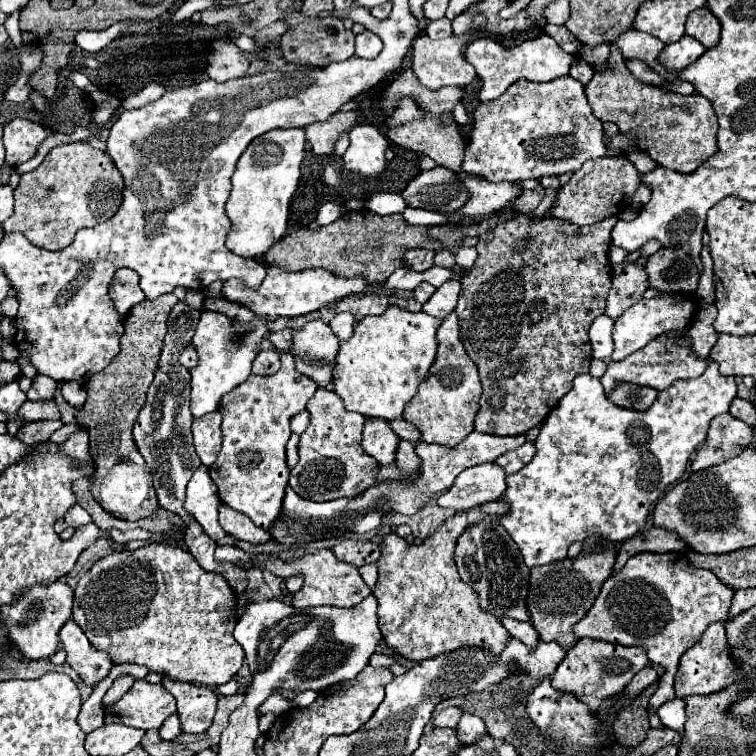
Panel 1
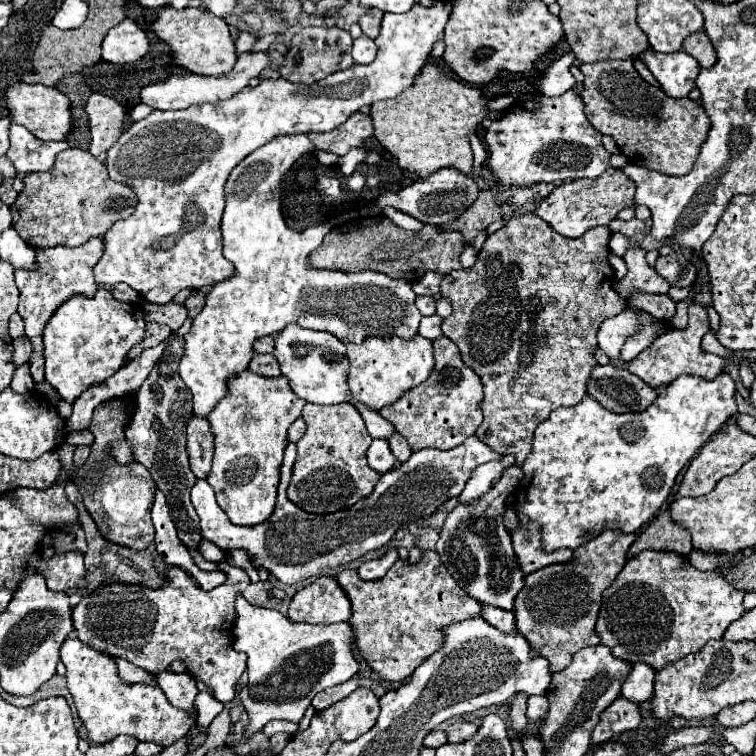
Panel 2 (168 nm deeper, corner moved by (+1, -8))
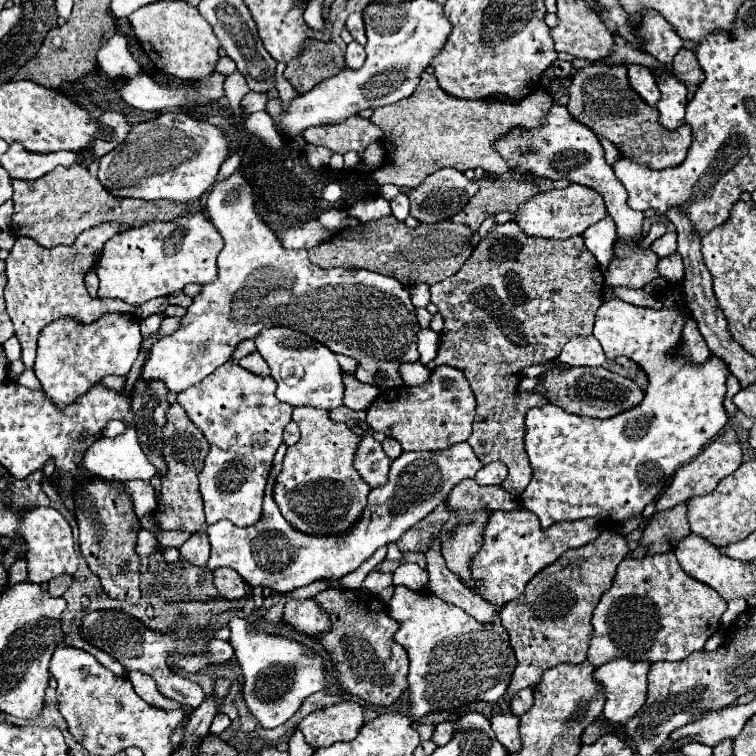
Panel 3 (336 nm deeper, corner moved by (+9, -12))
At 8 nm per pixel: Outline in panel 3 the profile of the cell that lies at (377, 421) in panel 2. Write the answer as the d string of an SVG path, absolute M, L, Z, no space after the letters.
M274 326L264 330L256 340L256 348L266 360L272 370L272 378L278 384L276 398L292 404L292 406L314 406L322 410L334 410L344 406L344 376L342 368L336 362L336 354L330 352L328 346L312 340L310 336L284 328Z

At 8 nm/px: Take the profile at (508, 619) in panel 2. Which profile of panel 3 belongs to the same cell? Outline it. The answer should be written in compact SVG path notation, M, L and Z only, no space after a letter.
M434 540L432 548L426 552L426 568L428 568L428 582L430 582L430 592L438 598L442 598L448 604L454 604L458 608L462 608L464 612L468 612L474 620L482 620L492 622L492 618L496 616L498 608L490 606L490 602L482 600L482 596L478 596L476 592L470 592L470 588L466 588L456 574L452 574L446 564L444 558L440 556L440 542Z

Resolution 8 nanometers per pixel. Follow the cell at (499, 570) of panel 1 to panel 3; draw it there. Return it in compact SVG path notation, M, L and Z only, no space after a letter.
M490 510L472 512L470 520L462 524L458 512L450 512L450 518L442 524L438 534L442 548L440 552L446 560L446 566L450 572L460 576L462 584L466 584L470 590L476 590L476 580L470 574L470 560L482 548L482 530L486 528L490 514Z

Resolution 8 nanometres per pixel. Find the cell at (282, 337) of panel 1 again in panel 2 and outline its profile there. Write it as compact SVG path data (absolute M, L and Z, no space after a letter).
M272 336L258 338L258 340L254 342L254 352L256 352L256 354L270 354L270 352L274 352L274 338L272 338Z

